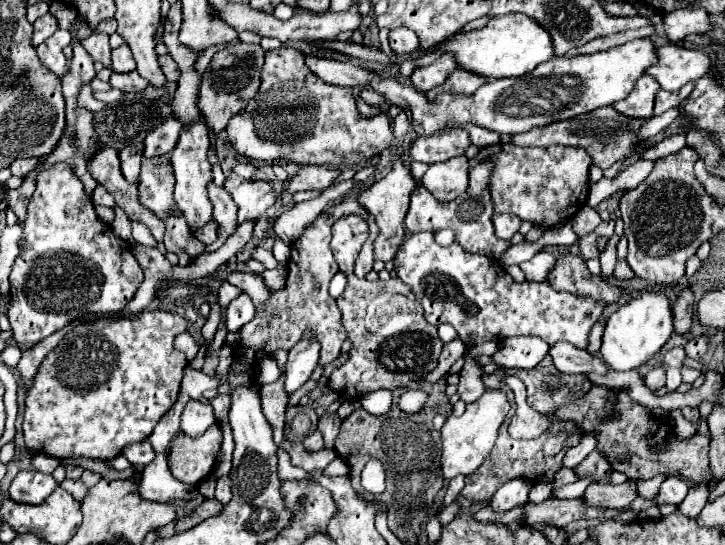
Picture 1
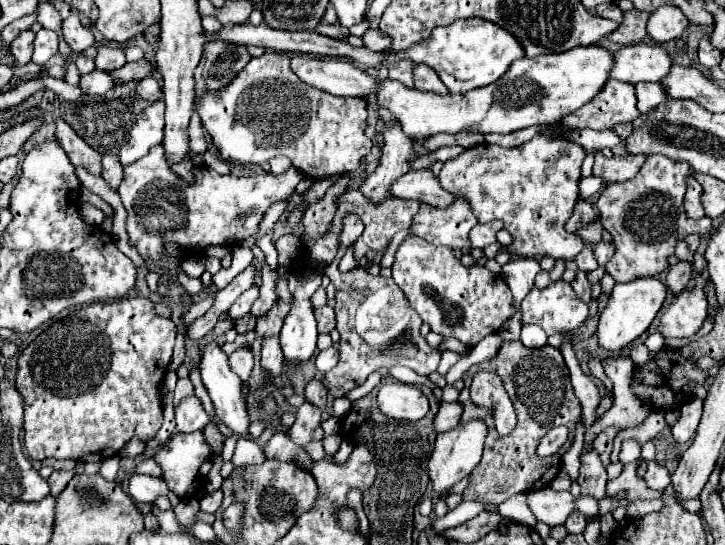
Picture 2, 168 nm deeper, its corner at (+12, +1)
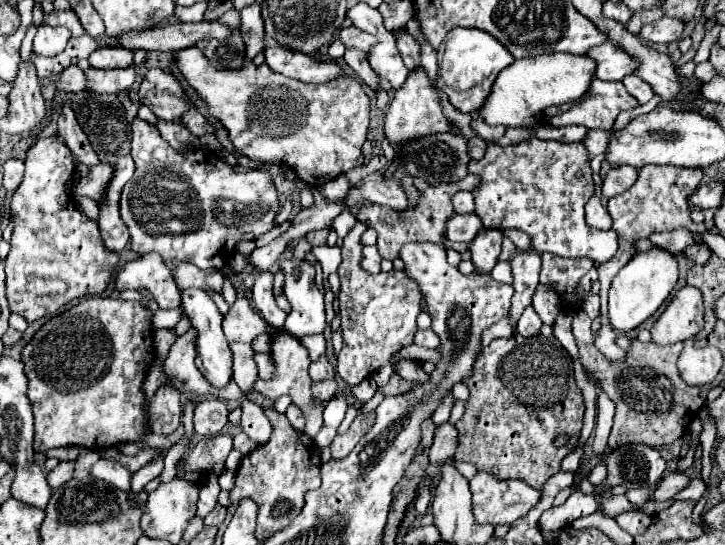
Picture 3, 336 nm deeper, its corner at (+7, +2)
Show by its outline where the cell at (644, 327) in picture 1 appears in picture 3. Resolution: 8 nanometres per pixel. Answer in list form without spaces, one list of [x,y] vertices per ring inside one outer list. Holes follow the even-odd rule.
[[[655,246],[647,252],[635,252],[635,256],[619,270],[619,274],[611,282],[611,290],[609,290],[611,326],[617,332],[629,332],[637,328],[641,322],[645,322],[649,316],[653,316],[655,310],[675,288],[677,276],[679,276],[677,260],[669,250]]]

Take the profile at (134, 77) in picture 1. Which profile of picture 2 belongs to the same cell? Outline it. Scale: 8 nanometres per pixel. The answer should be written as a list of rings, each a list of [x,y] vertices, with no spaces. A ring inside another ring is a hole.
[[[94,69],[92,73],[88,75],[82,75],[80,79],[80,89],[88,95],[104,95],[108,93],[112,87],[116,85],[116,79],[112,79],[110,73],[106,71],[98,71]]]

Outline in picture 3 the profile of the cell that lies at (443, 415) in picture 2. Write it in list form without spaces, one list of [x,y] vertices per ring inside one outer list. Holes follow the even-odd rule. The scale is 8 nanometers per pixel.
[[[445,422],[435,430],[435,440],[429,452],[429,460],[431,464],[443,464],[453,458],[455,450],[457,450],[457,430],[453,424]]]

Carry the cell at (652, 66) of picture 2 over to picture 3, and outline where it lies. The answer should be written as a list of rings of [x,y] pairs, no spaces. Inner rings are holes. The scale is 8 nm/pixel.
[[[603,42],[601,46],[587,50],[585,56],[595,60],[595,78],[599,80],[623,80],[637,68],[637,62],[629,54],[625,54],[625,50],[617,48],[613,42]]]

